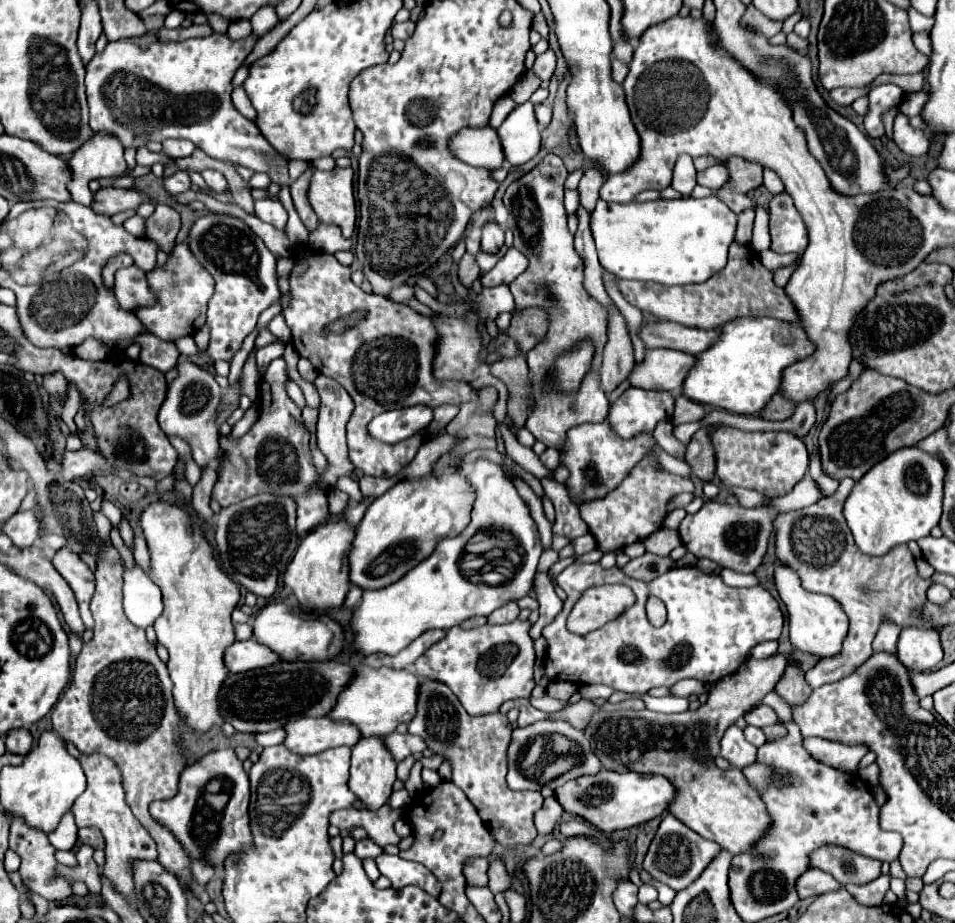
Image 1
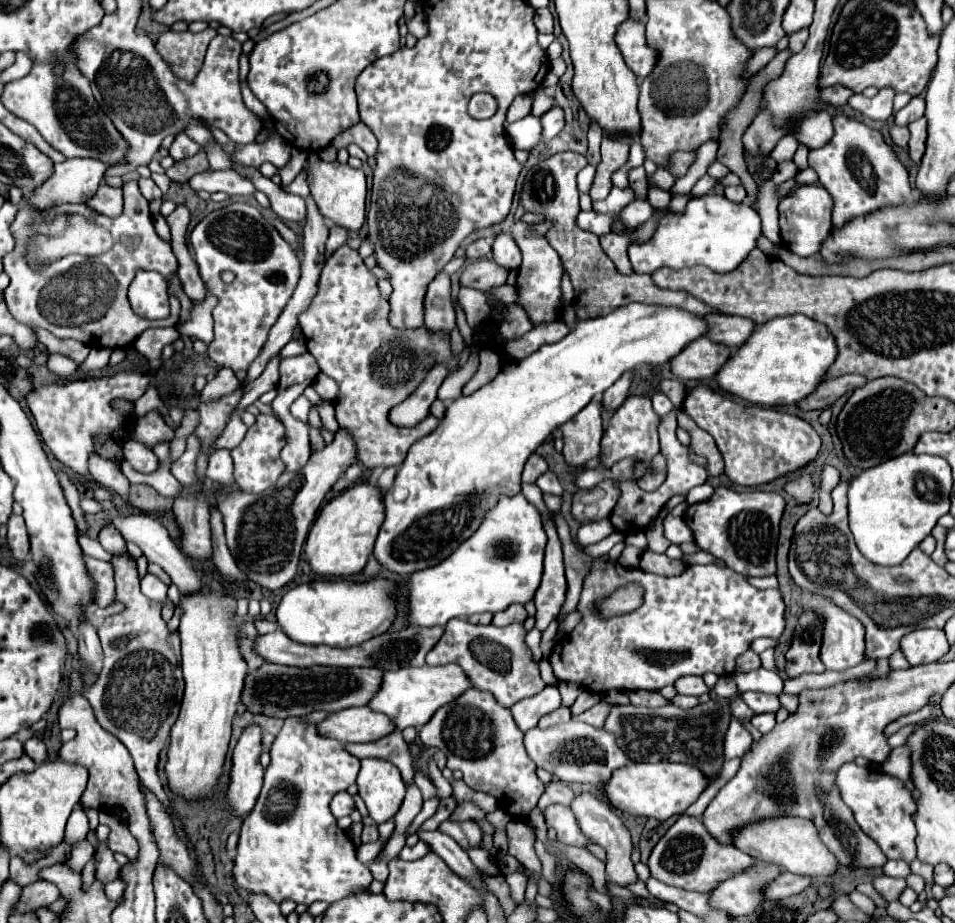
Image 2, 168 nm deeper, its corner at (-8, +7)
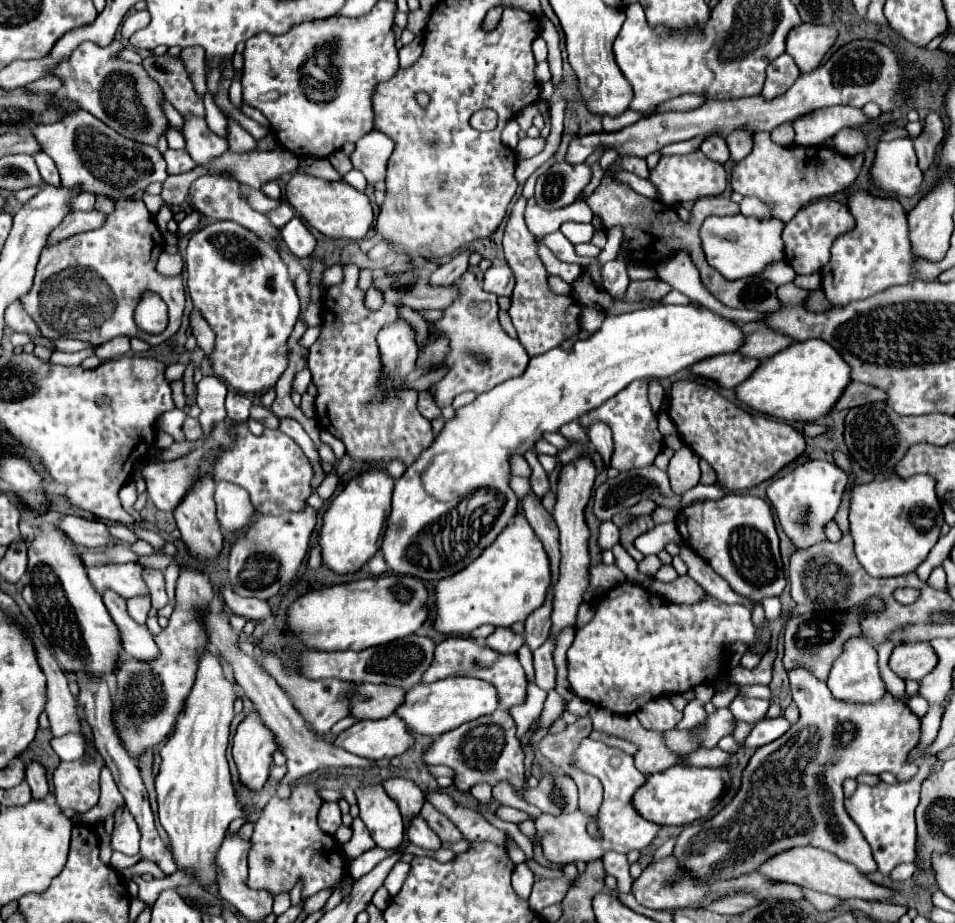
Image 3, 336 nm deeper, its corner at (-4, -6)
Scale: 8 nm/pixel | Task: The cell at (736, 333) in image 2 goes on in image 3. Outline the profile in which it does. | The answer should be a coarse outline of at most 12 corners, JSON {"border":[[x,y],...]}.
{"border":[[743,323],[739,353],[759,361],[793,343],[765,323]]}

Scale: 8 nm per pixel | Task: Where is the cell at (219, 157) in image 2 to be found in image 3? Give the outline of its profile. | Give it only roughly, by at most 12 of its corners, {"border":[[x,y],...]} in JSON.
{"border":[[185,119],[183,137],[191,159],[207,165],[229,149],[205,119]]}

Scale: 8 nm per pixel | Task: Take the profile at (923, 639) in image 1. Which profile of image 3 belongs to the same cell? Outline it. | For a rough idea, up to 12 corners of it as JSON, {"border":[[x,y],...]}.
{"border":[[929,643],[893,649],[889,667],[901,679],[921,681],[939,659]]}

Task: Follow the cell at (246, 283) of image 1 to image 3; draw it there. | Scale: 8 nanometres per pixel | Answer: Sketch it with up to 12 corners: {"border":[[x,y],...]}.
{"border":[[193,233],[193,305],[213,375],[273,387],[301,311],[273,239]]}

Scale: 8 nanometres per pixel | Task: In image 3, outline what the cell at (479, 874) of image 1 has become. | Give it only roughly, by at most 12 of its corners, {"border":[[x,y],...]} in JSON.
{"border":[[429,801],[421,817],[441,841],[457,843],[463,833],[457,825]]}

